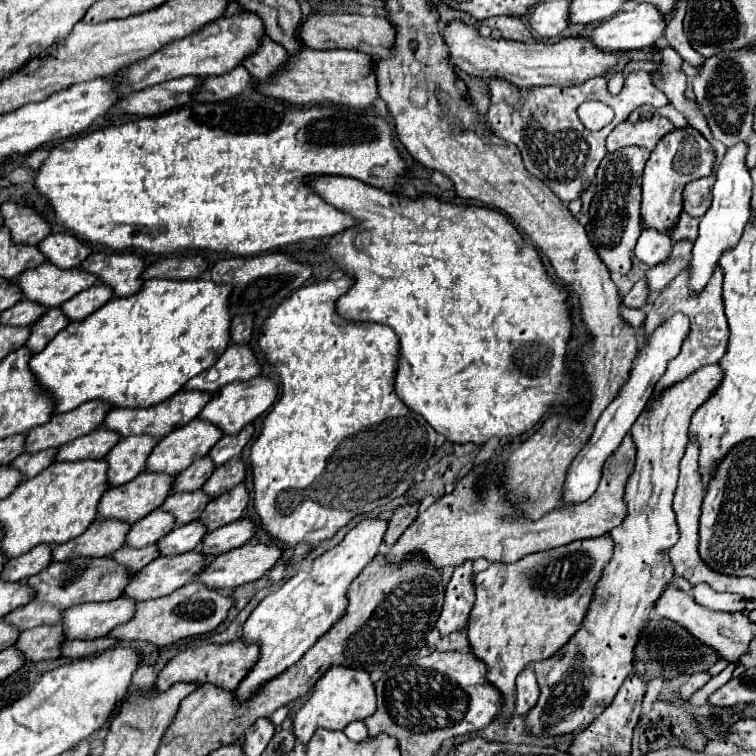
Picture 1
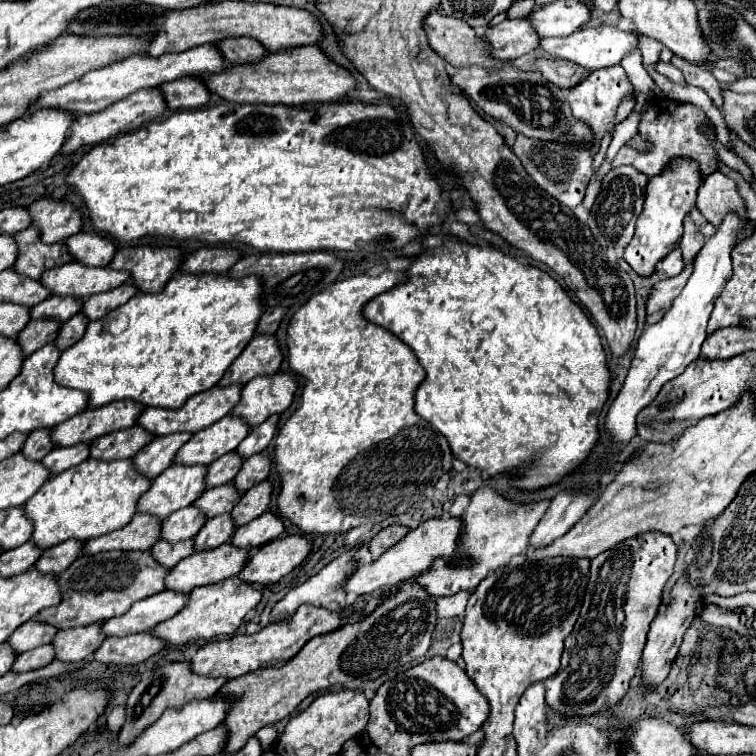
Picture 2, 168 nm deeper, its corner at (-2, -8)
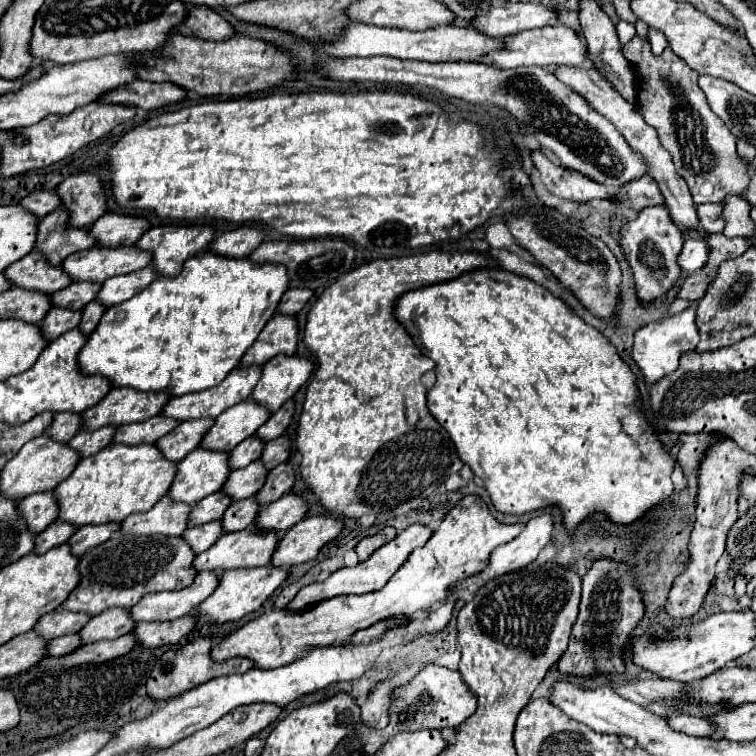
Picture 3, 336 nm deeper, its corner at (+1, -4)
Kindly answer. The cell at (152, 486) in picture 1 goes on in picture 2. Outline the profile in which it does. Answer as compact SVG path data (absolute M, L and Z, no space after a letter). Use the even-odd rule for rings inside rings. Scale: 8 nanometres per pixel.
M174 463L172 467L168 467L168 471L158 475L152 481L152 487L146 491L146 495L140 497L138 511L166 519L170 513L192 505L208 489L206 473L208 473L208 467L204 467L204 465L178 465L178 463Z

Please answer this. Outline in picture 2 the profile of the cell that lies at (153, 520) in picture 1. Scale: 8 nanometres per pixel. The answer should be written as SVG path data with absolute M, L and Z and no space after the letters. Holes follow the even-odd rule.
M194 505L184 507L164 519L162 539L170 541L170 543L192 539L204 527L206 521L208 521L208 517L198 507L194 507Z

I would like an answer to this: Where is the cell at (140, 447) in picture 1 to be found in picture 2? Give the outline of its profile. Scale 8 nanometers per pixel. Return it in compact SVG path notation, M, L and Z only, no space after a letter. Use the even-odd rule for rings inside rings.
M172 433L164 437L156 437L152 443L142 447L134 457L134 465L140 473L148 475L150 479L158 477L164 469L168 469L178 453L178 449L190 439L190 433Z

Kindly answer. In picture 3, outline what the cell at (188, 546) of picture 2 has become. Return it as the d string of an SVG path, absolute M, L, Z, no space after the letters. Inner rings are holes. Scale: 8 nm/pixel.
M213 521L213 523L205 523L201 527L191 527L183 533L183 539L189 543L189 547L193 549L193 553L201 553L205 549L209 549L217 537L221 535L221 523L219 521Z

